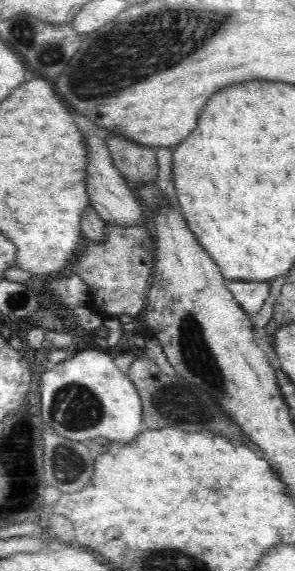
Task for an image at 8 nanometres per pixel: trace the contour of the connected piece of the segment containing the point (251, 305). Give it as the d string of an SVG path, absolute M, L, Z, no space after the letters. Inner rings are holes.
M229 281L226 286L245 310L245 313L259 313L269 297L271 281Z

